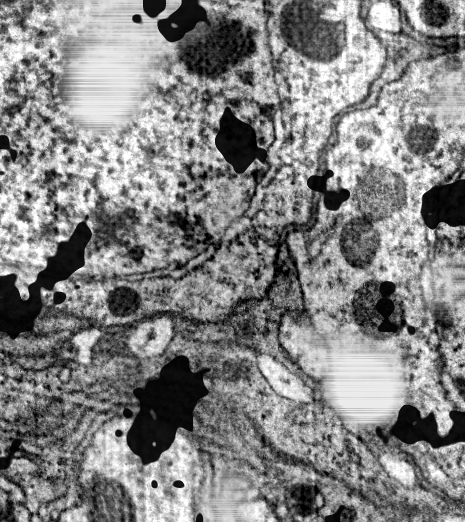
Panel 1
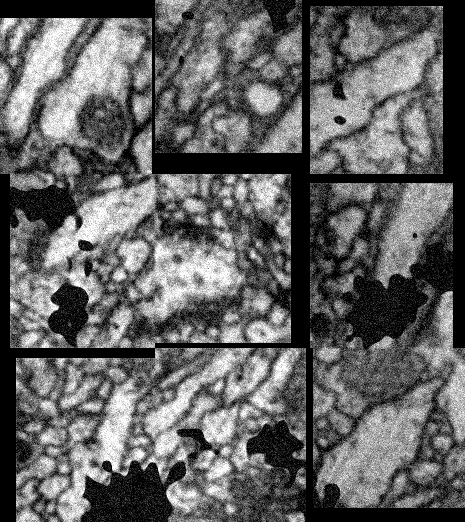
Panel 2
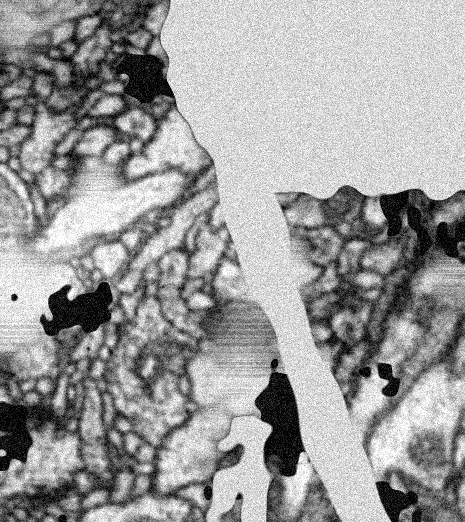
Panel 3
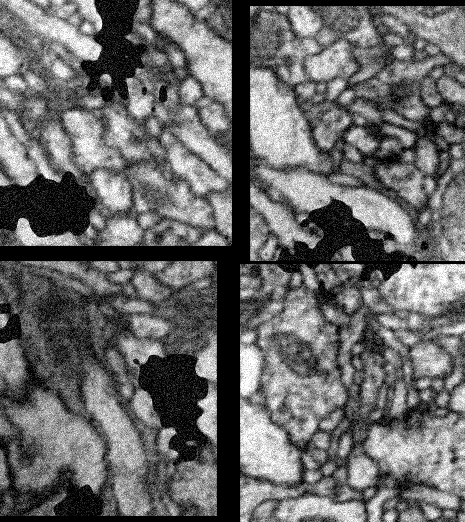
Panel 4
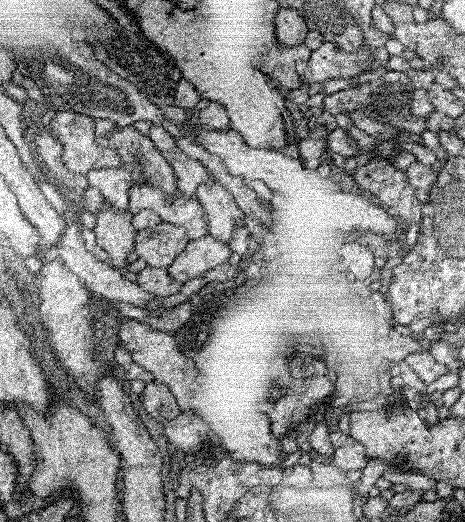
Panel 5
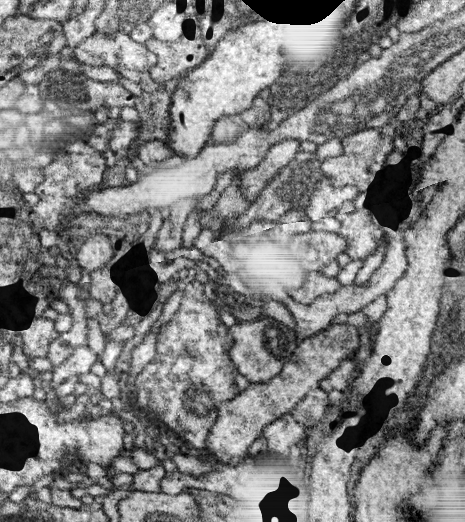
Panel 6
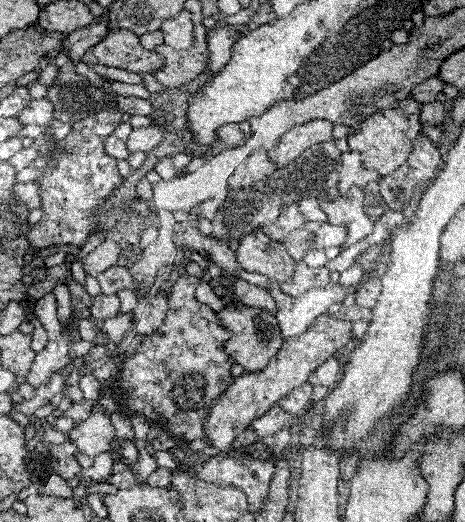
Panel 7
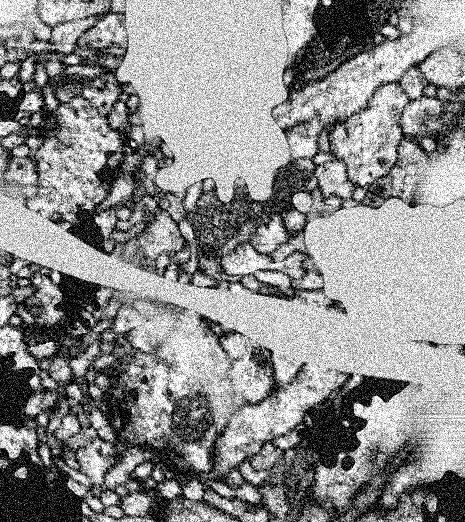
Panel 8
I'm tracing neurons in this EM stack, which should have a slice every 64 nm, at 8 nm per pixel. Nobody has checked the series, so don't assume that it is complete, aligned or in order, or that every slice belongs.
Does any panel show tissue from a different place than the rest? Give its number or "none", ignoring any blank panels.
1

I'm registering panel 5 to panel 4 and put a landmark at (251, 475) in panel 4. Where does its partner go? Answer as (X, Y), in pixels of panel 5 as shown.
(237, 461)

